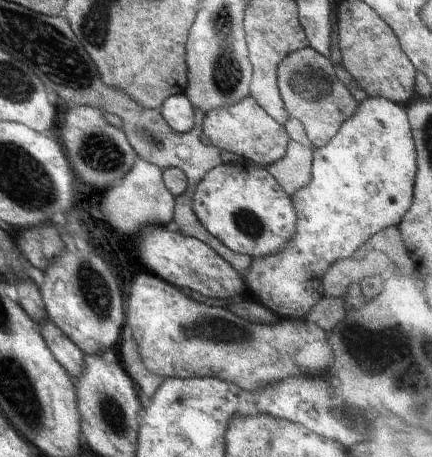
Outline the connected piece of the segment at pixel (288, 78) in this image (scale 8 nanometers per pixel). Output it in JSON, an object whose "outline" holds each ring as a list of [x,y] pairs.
{"outline":[[[312,47],[288,54],[284,61],[280,61],[276,75],[278,89],[289,117],[300,121],[306,137],[312,141],[315,148],[326,145],[359,108],[358,101],[338,81],[331,60]]]}

